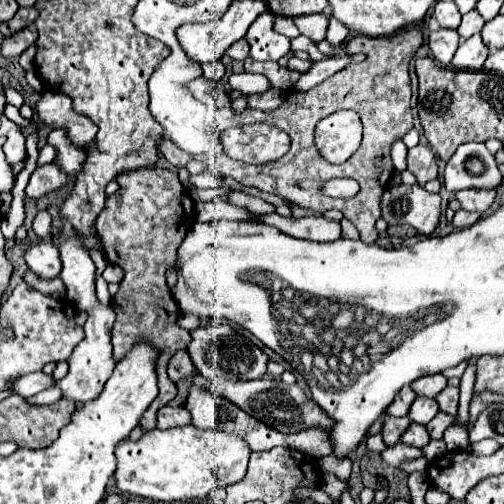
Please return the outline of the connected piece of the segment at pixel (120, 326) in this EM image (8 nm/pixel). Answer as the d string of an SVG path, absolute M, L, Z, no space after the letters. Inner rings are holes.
M156 167L138 169L118 175L118 183L120 191L106 199L106 207L96 219L96 229L104 241L108 263L114 263L124 271L124 279L120 281L120 289L112 301L116 311L116 323L112 329L114 359L120 361L140 337L152 339L152 343L162 351L162 363L158 363L160 395L140 419L142 429L150 431L156 427L158 409L176 397L176 385L166 375L168 361L190 343L190 333L178 325L180 309L166 285L166 271L174 267L176 249L192 227L190 215L194 211L188 191L172 171Z

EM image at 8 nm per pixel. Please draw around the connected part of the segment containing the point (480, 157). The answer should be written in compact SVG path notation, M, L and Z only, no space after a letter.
M484 143L460 145L444 169L444 187L450 193L460 189L494 189L500 185L500 179L494 155Z

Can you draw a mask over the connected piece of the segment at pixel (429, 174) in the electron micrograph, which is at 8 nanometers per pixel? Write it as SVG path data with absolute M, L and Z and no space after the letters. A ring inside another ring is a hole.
M416 145L408 149L408 171L412 171L420 185L438 177L438 165L430 147Z

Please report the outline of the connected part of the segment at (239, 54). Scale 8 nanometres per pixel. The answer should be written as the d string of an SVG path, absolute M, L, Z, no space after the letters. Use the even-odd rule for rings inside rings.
M240 39L240 41L232 43L232 47L228 47L228 51L224 55L228 55L234 61L240 61L240 59L244 59L248 55L248 51L250 51L250 47L248 47L246 39Z

